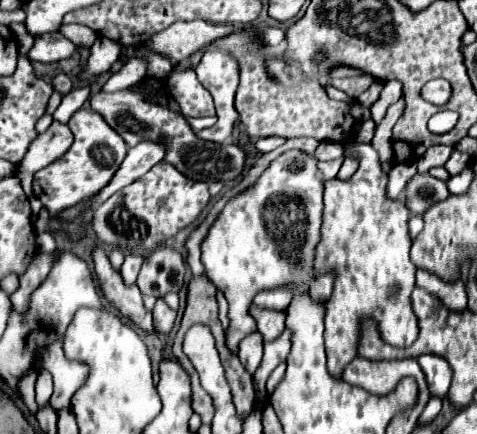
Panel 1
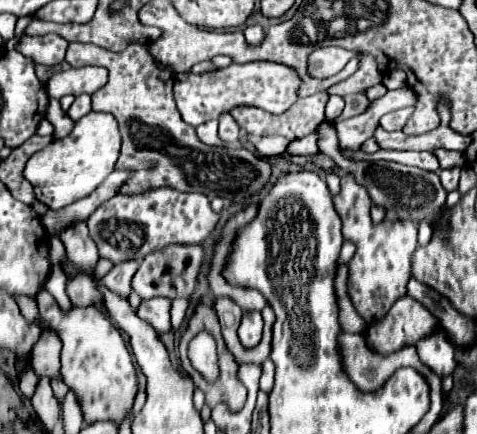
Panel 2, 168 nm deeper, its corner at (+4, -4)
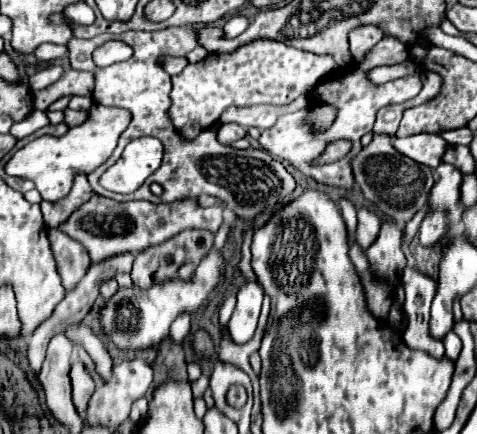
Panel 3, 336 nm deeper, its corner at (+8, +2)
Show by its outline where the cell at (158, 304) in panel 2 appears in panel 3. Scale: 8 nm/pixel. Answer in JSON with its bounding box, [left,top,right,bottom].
[100,224,228,352]

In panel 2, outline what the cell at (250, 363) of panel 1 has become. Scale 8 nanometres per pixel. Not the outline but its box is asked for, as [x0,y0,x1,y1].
[238,312,262,348]

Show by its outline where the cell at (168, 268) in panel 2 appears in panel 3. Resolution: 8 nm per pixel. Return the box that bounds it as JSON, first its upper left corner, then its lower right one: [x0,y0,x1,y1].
[132,230,214,288]

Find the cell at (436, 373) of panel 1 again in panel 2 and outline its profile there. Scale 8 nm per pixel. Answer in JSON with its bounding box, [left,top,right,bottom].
[416,332,456,378]

